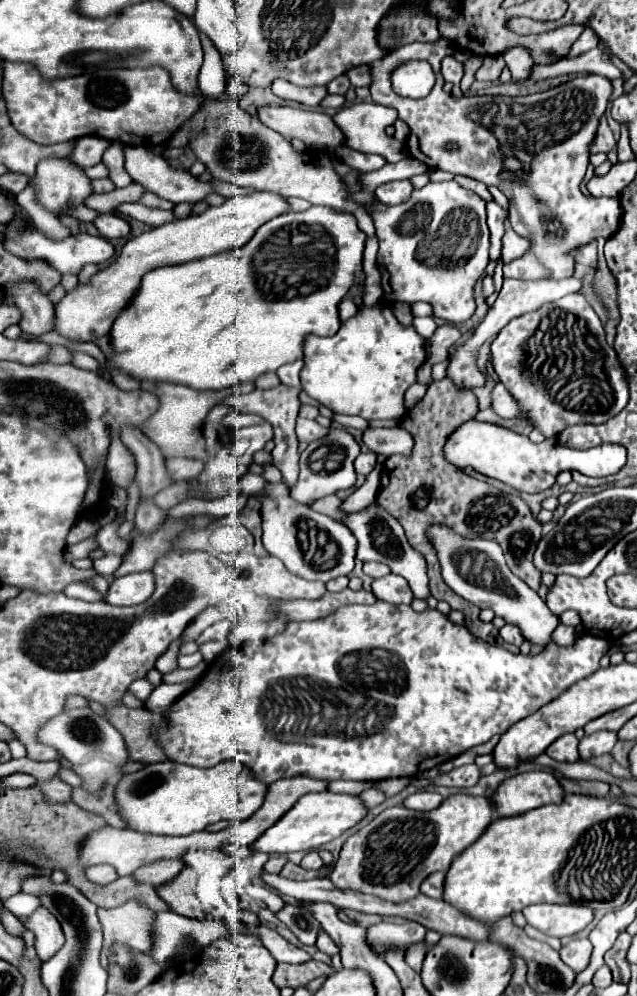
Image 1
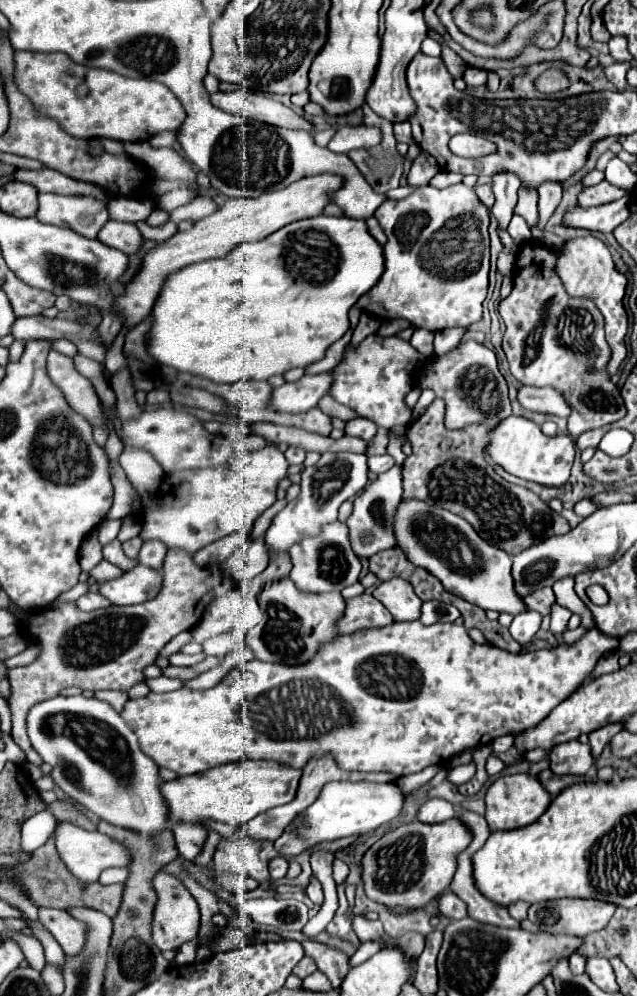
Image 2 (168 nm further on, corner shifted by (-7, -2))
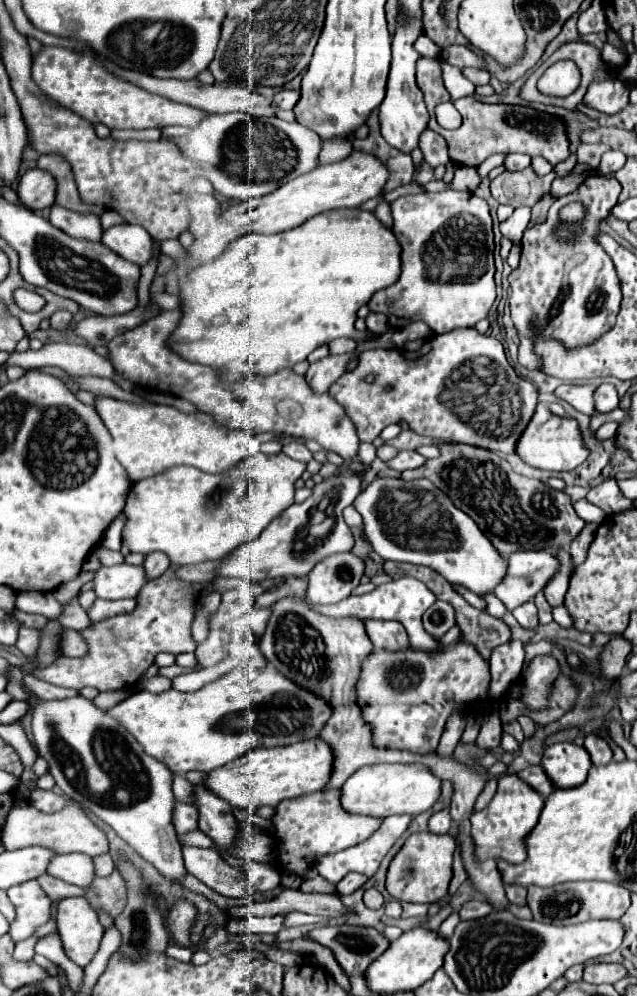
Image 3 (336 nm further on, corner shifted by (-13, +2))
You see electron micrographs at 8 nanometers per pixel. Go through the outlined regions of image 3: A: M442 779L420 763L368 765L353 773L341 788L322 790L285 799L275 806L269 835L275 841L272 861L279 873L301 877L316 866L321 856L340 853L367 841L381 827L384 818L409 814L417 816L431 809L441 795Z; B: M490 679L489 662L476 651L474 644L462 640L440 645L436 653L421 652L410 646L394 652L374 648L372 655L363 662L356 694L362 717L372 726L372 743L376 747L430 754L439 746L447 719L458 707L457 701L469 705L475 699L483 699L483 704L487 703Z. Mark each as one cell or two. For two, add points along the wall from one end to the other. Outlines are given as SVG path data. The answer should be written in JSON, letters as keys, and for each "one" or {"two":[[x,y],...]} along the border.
{"A":{"two":[[340,788],[339,803],[345,810],[383,818]]},"B":"one"}

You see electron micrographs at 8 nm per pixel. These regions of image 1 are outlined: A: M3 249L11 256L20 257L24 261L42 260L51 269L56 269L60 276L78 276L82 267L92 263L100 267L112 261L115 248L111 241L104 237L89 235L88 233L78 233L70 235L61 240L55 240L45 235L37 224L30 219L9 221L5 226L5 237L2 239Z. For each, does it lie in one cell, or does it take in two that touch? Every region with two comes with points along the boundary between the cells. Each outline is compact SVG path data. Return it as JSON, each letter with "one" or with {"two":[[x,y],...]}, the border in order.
{"A":"one"}

